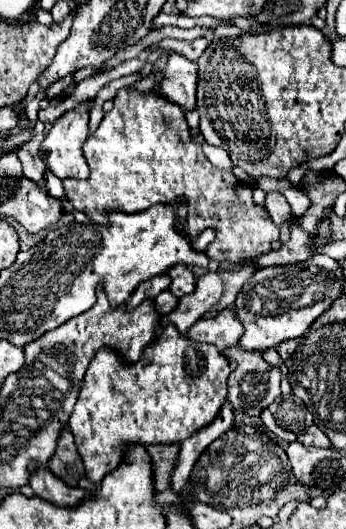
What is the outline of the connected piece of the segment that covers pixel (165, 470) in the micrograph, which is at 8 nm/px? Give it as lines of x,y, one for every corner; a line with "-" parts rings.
152,444
148,452
154,462
156,472
156,492
164,492
172,488
172,470
180,452
180,444

